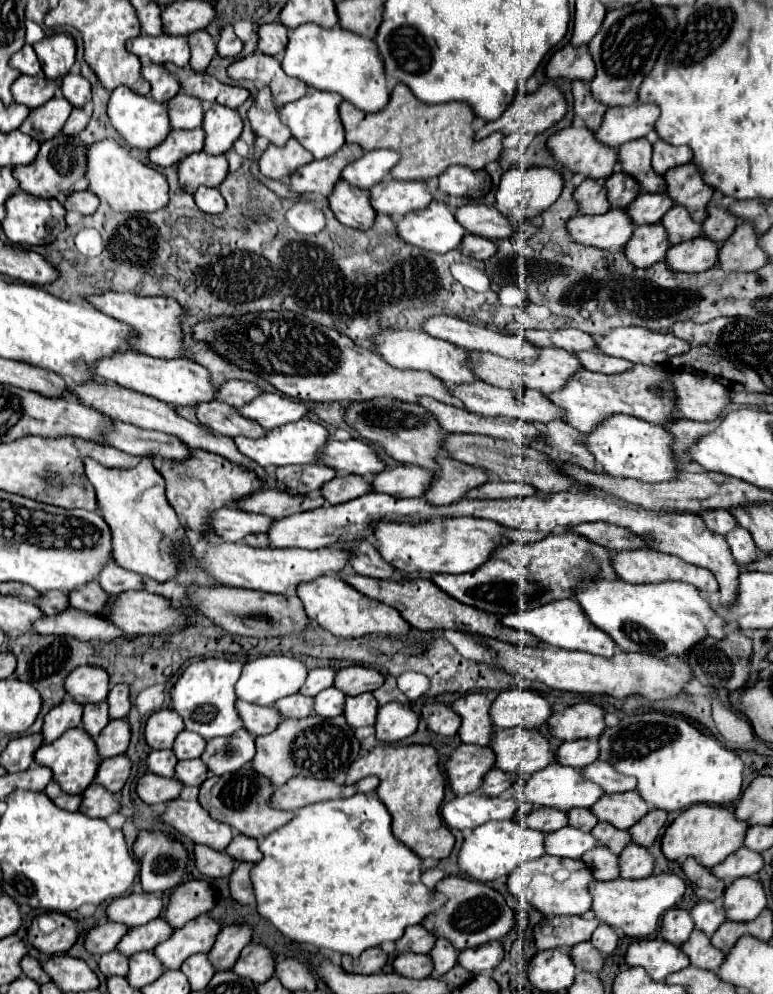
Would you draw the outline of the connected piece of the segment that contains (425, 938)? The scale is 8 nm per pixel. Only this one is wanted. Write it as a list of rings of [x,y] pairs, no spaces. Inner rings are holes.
[[[416,924],[416,926],[408,926],[404,936],[396,942],[396,950],[406,952],[406,946],[408,946],[416,954],[430,954],[434,942],[436,942],[436,936],[424,930],[420,924]]]

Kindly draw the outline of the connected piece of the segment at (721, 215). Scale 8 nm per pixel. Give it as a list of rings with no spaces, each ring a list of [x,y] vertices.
[[[716,202],[708,204],[708,212],[710,214],[708,214],[706,222],[702,224],[704,226],[702,236],[710,238],[710,240],[716,240],[716,242],[724,242],[726,238],[730,238],[732,230],[738,224],[738,218],[734,214],[730,214],[726,208],[720,208]]]

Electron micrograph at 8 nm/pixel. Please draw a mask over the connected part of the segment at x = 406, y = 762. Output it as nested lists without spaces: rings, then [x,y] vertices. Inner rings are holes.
[[[382,744],[372,748],[366,756],[358,758],[350,770],[346,784],[354,784],[370,774],[380,778],[380,786],[376,790],[378,798],[386,804],[392,816],[392,832],[394,836],[404,842],[412,852],[420,858],[434,858],[442,860],[450,856],[454,848],[454,834],[444,826],[440,818],[440,804],[444,800],[444,772],[438,766],[438,750],[424,744],[408,744],[408,746],[394,746]]]

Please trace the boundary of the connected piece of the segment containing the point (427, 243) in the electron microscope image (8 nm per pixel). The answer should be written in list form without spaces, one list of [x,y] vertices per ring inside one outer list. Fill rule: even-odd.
[[[432,200],[424,210],[406,214],[398,224],[398,234],[404,242],[444,254],[460,246],[466,230],[456,222],[448,204]]]

